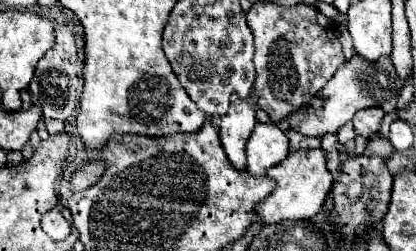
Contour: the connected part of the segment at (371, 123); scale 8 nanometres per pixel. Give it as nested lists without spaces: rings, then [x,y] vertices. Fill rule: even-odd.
[[[369,107],[369,109],[357,111],[357,115],[353,117],[355,133],[369,139],[371,135],[375,135],[379,131],[379,123],[381,123],[383,115],[385,115],[385,111],[381,107]]]

